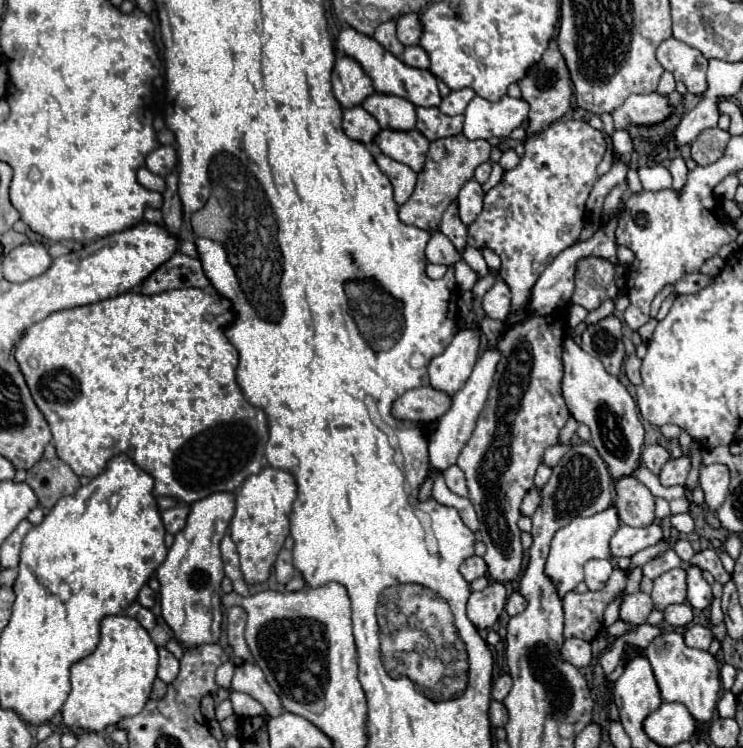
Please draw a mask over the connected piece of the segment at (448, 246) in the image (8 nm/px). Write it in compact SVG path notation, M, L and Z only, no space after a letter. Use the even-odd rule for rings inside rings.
M441 232L431 234L427 248L425 248L425 254L427 254L427 260L431 264L453 264L453 262L461 260L461 254L457 252L457 248Z

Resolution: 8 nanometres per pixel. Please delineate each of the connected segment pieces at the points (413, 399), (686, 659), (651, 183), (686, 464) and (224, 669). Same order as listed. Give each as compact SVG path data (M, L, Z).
M425 386L407 390L401 398L397 398L393 402L391 414L397 420L429 424L431 420L441 418L447 412L447 406L451 406L451 398L447 394Z
M679 632L659 634L647 646L647 660L651 662L661 698L665 702L681 702L683 706L687 706L687 710L691 712L691 716L695 718L699 726L709 724L719 700L719 692L721 692L717 660L705 650L687 648Z
M651 164L639 168L643 190L665 190L671 188L671 174L663 164Z
M681 456L677 460L669 460L661 474L659 474L659 480L663 486L683 486L685 480L687 480L687 474L689 474L689 468L691 468L691 460L687 456Z
M225 662L223 666L219 666L219 670L217 670L217 684L221 688L229 688L231 678L233 678L233 670L235 670L233 662Z

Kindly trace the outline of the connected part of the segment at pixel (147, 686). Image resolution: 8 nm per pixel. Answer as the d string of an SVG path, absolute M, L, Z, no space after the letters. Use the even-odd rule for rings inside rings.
M107 616L101 622L101 642L93 654L71 666L71 694L63 704L63 722L71 728L103 732L107 726L119 724L123 718L139 714L149 700L157 646L147 630L129 616Z

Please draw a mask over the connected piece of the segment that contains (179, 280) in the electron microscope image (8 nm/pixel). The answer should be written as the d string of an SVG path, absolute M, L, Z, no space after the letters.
M175 252L141 284L143 294L159 294L163 290L177 288L201 288L201 290L209 288L209 280L203 274L201 262L181 252Z

